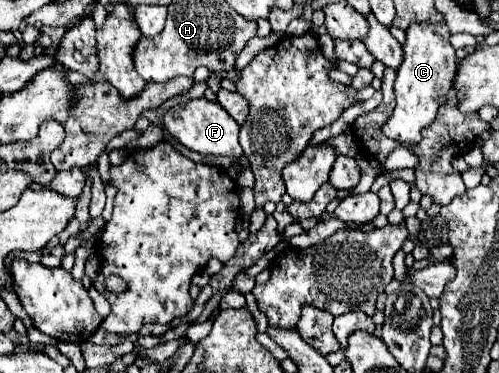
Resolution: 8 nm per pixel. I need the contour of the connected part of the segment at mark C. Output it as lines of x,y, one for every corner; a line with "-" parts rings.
411,23
405,31
405,57
401,67
397,69
397,81
395,81
395,95
397,95
397,107
383,125
383,133
389,139
395,139
399,143
415,145
421,139
421,129
427,127
435,115
441,103
445,101
447,91
453,87
455,71
457,71
457,57
455,49
449,43
449,29
447,25
433,25
433,23

